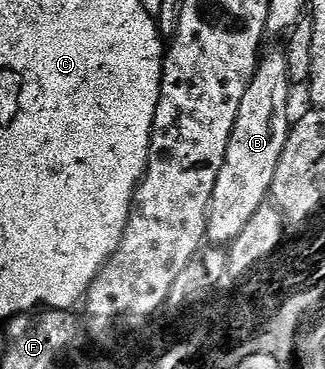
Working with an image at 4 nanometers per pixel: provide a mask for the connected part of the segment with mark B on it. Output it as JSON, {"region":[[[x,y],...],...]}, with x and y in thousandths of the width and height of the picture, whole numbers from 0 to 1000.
{"region":[[[818,133],[800,149],[772,228],[760,228],[760,249],[748,249],[748,282],[735,282],[735,314],[723,314],[723,347],[711,358],[711,379],[698,390],[692,442],[674,466],[674,488],[662,488],[662,520],[643,556],[643,618],[637,626],[640,653],[655,661],[711,659],[717,648],[738,640],[788,569],[822,547],[849,447],[858,444],[874,390],[883,385],[895,339],[895,317],[889,320],[895,225],[883,195],[883,163],[874,133],[825,136]]]}

